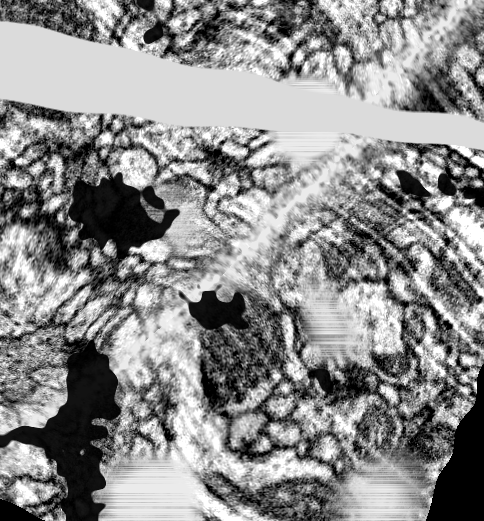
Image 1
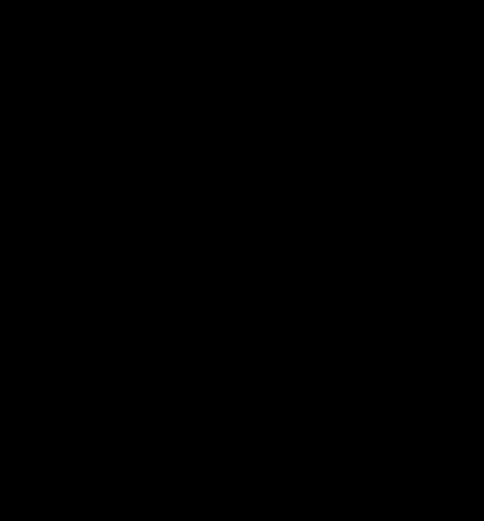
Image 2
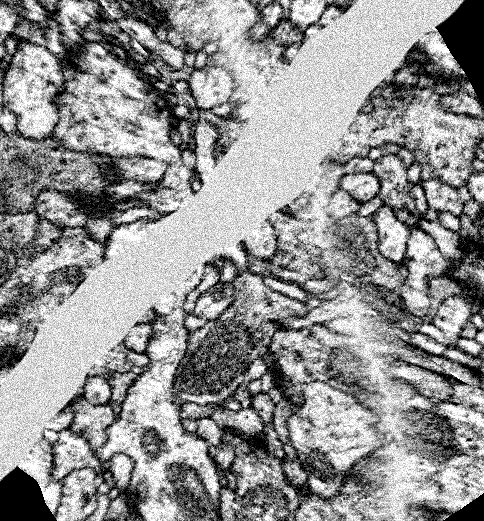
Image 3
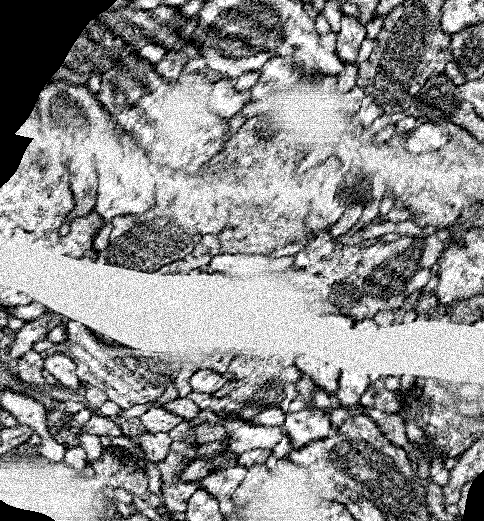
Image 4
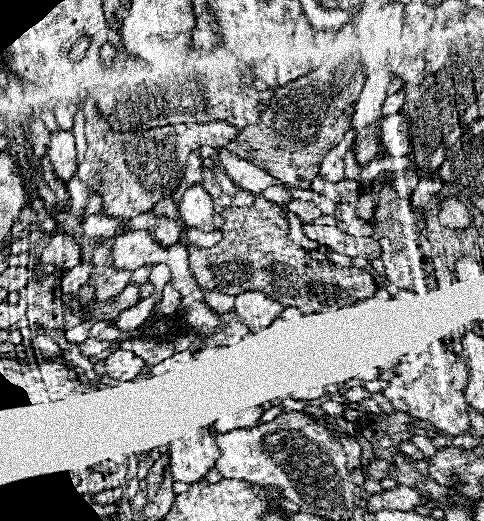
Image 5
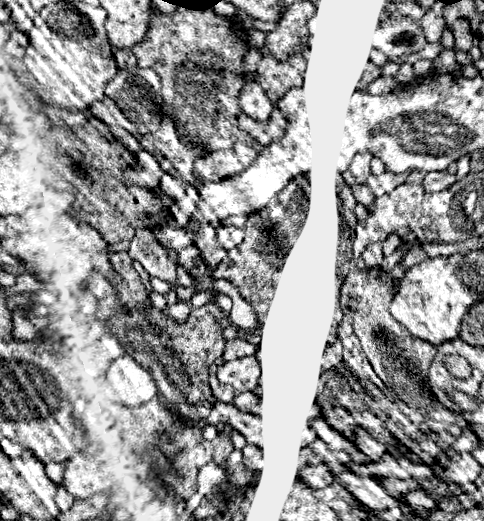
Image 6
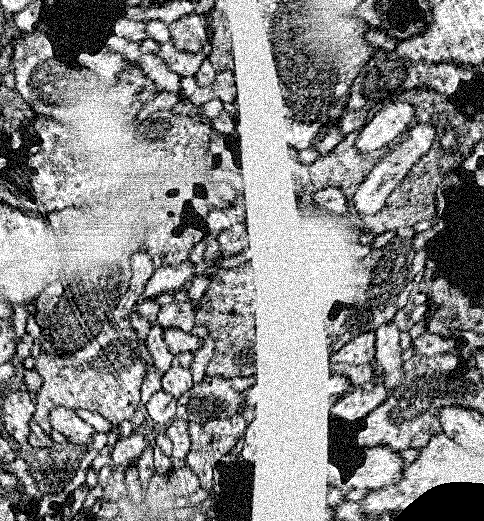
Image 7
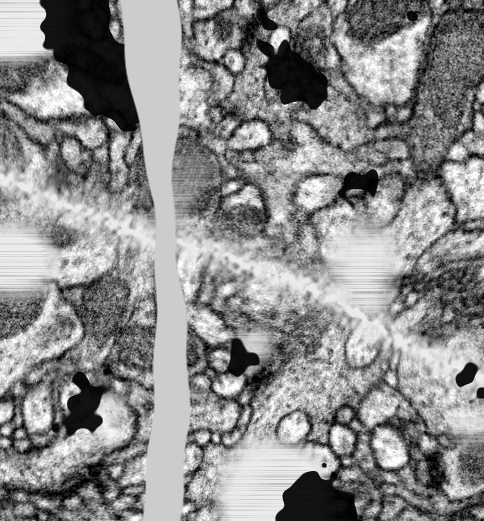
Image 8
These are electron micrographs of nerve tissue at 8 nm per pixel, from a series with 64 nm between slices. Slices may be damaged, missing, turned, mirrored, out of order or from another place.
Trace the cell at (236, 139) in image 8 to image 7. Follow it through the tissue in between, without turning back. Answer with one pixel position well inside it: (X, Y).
(297, 135)

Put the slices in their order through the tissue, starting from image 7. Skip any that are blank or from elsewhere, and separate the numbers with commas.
7, 4, 5, 6, 1, 3, 8

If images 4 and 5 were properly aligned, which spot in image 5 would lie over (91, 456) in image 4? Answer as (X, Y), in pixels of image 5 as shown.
(29, 288)

